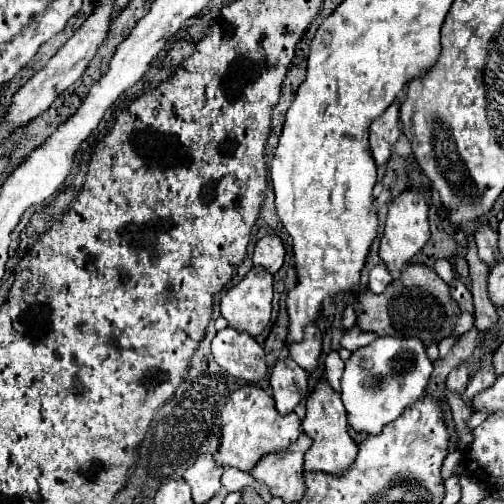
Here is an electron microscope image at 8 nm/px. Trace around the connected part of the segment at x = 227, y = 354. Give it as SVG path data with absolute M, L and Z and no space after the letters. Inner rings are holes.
M225 327L213 337L211 353L221 369L249 383L257 383L267 371L261 345L245 333L235 333L231 327Z

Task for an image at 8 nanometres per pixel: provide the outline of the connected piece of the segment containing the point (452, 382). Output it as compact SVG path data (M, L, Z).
M453 369L453 371L449 373L449 377L447 377L445 389L463 393L463 391L467 389L467 385L469 385L469 375L471 375L469 369Z

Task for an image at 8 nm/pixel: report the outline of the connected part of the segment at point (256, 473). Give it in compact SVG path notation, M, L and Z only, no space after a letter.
M301 433L299 439L279 453L267 453L251 471L249 475L267 485L273 497L281 497L285 503L299 501L303 495L303 455L311 447L311 437Z

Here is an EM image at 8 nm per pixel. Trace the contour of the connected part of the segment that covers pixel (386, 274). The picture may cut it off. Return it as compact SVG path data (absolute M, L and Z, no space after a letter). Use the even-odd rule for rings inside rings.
M383 263L375 265L371 269L371 273L369 273L369 289L373 293L381 293L387 287L387 283L391 283L391 281L393 281L393 275L391 275L391 271Z

